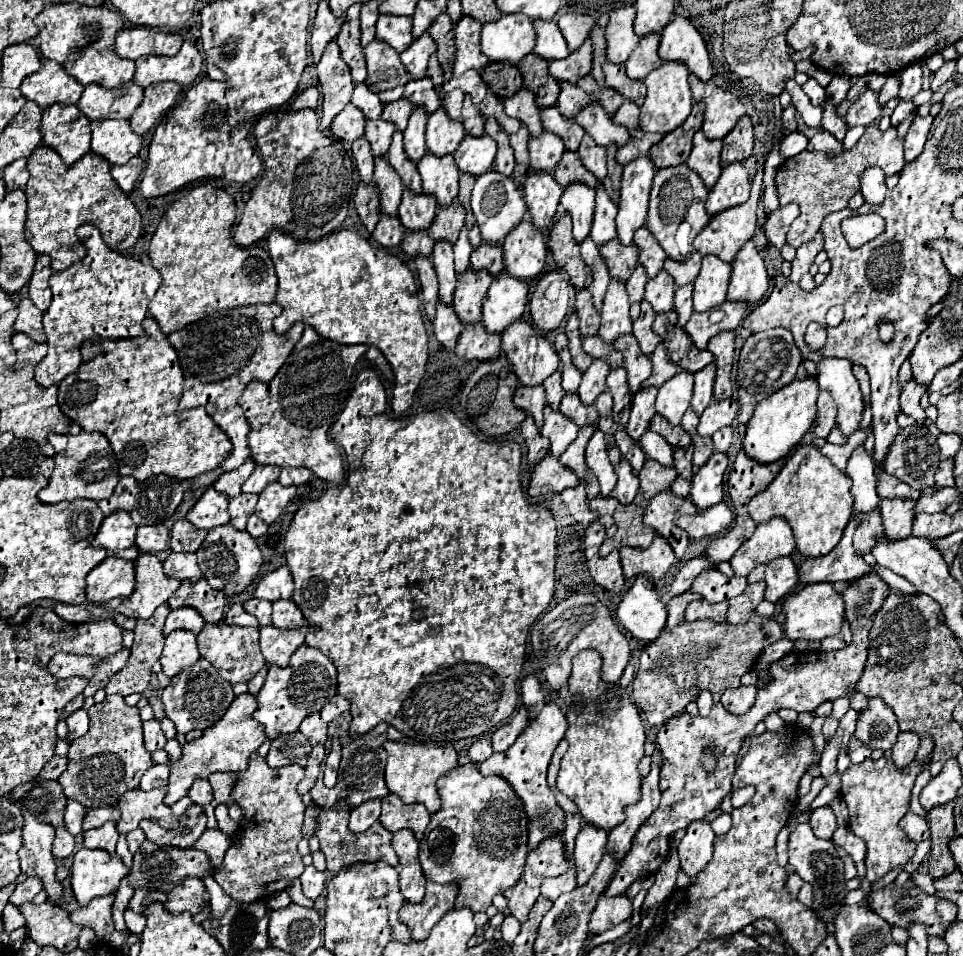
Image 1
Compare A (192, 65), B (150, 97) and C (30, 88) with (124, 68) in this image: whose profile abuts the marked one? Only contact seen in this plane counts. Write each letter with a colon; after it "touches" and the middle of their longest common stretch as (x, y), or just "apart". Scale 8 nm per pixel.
A: touches (134, 69)
B: apart
C: touches (72, 76)

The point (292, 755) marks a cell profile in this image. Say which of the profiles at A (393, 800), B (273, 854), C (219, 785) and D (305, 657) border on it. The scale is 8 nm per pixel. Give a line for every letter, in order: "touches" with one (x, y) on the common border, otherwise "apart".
A: apart
B: touches (282, 766)
C: apart
D: touches (284, 733)

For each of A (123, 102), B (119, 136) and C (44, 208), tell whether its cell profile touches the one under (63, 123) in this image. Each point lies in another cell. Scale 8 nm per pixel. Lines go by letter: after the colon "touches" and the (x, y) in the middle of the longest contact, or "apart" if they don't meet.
A: touches (83, 113)
B: touches (91, 135)
C: touches (61, 157)

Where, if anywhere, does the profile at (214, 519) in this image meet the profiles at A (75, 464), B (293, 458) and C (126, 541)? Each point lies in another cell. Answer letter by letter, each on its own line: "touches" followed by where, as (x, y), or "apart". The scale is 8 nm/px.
A: apart
B: apart
C: apart

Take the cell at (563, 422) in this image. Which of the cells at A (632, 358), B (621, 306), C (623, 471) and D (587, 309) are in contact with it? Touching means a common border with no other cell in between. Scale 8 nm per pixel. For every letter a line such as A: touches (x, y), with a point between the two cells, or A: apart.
A: apart
B: apart
C: apart
D: apart

